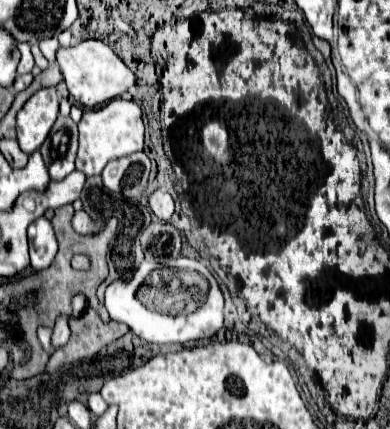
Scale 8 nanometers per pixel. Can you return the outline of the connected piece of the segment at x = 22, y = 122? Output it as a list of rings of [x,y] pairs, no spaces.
[[[56,88],[38,90],[18,112],[16,132],[18,144],[26,154],[32,154],[40,148],[40,142],[46,140],[52,124],[58,116],[58,92]]]

